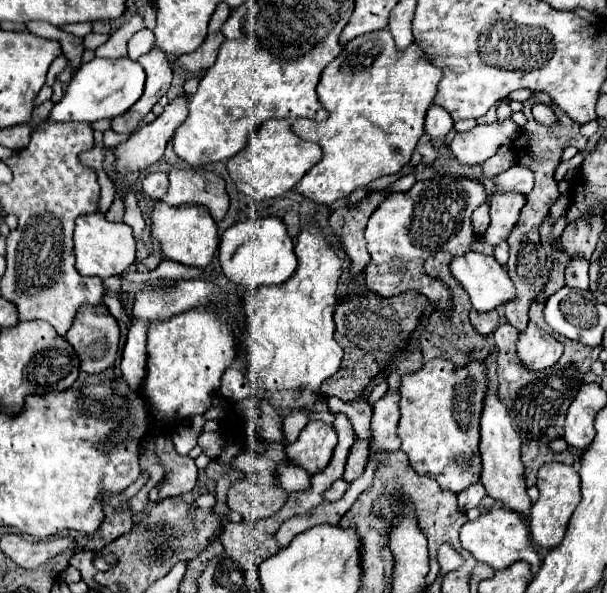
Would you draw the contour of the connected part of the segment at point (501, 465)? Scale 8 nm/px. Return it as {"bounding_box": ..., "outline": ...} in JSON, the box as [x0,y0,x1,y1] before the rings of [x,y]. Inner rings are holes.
{"bounding_box":[479,382,531,516],"outline":[[[493,382],[487,384],[487,392],[485,392],[485,400],[483,400],[479,452],[481,452],[481,460],[483,460],[481,482],[487,490],[487,494],[495,500],[501,500],[505,508],[511,508],[515,512],[521,512],[523,516],[529,516],[531,500],[525,492],[525,468],[521,464],[521,438],[519,438],[517,430],[513,428],[509,410],[505,410],[505,404],[501,404],[501,400],[497,396],[497,386]]]}

